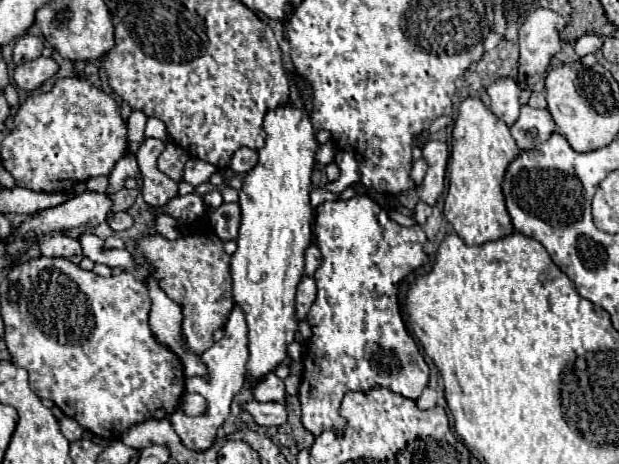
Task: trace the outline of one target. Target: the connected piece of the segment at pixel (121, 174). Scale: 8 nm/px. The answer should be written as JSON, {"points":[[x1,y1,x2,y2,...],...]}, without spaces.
{"points":[[130,152,130,154,126,154,126,156,122,156,118,162,116,162,116,166,114,166,114,170,112,170,112,174,110,174,110,188,122,188,124,186,124,180,128,178,128,176,136,176,136,172,138,172,138,164,136,164,136,156]]}

